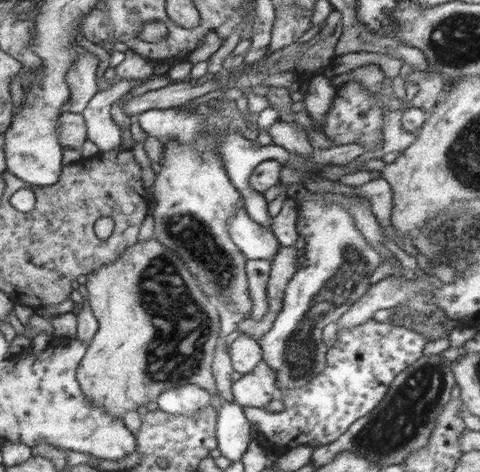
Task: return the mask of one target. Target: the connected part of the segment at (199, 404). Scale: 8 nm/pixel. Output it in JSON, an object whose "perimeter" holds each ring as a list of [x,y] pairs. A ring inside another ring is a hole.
{"perimeter":[[[189,383],[178,389],[169,389],[156,401],[159,409],[172,414],[191,416],[210,406],[211,396],[197,384]]]}

